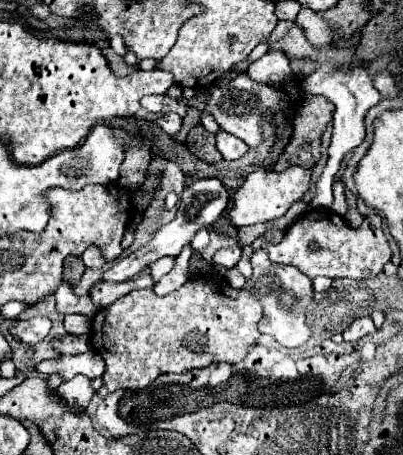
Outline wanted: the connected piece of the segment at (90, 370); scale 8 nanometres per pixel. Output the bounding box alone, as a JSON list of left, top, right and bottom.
[36,350,104,381]

